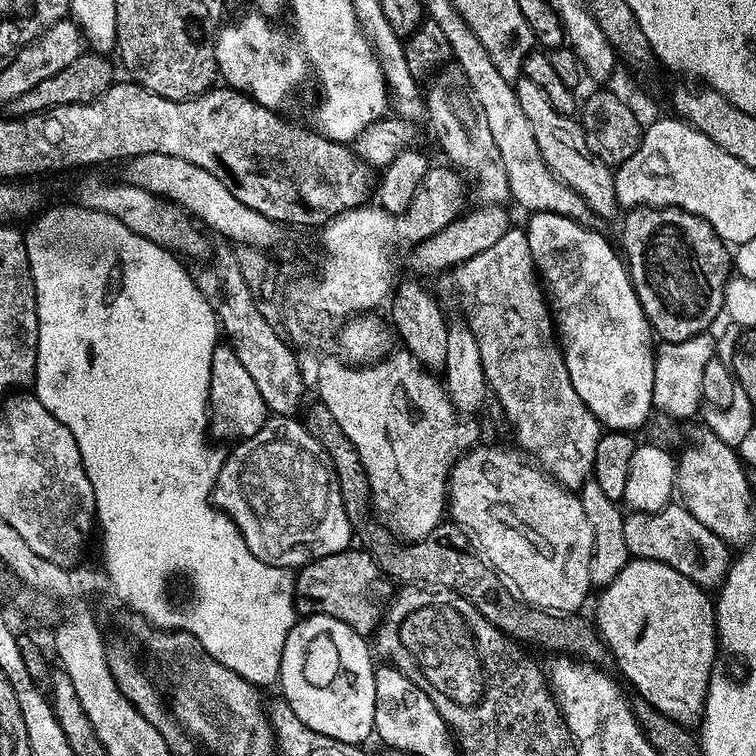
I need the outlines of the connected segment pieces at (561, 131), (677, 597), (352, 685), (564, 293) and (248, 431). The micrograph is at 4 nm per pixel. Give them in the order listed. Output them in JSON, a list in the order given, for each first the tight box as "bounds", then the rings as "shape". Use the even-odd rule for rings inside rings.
[{"bounds":[514,79,618,216],"shape":[[[519,79],[514,84],[516,100],[522,106],[522,114],[530,118],[530,126],[534,130],[534,138],[538,142],[538,150],[546,162],[546,166],[568,188],[572,188],[588,203],[589,209],[600,216],[612,216],[618,211],[616,202],[616,177],[609,165],[603,164],[590,150],[586,142],[586,134],[580,126],[579,119],[571,115],[563,116],[550,106],[546,94],[534,86],[534,82]]]},{"bounds":[594,558,718,725],"shape":[[[632,558],[599,594],[594,627],[605,649],[609,653],[612,651],[621,674],[636,687],[635,695],[676,723],[695,725],[701,719],[704,702],[708,699],[708,681],[713,675],[712,663],[718,653],[716,609],[709,593],[662,562]]]},{"bounds":[278,614,376,744],"shape":[[[308,614],[305,618],[297,619],[292,629],[286,634],[284,643],[284,664],[292,672],[301,672],[304,680],[281,679],[278,688],[281,688],[283,699],[294,710],[297,720],[301,720],[310,730],[318,730],[318,734],[326,734],[330,738],[338,738],[347,744],[365,743],[364,739],[373,735],[374,710],[376,709],[376,669],[374,652],[369,641],[359,636],[346,622],[338,622],[338,618]]]},{"bounds":[527,212,655,430],"shape":[[[537,212],[527,218],[530,254],[550,301],[554,331],[578,398],[582,398],[584,405],[596,415],[605,429],[636,430],[632,428],[642,427],[647,422],[648,415],[653,415],[654,412],[652,391],[655,358],[650,354],[654,333],[638,302],[621,255],[614,246],[612,249],[606,237],[584,228],[588,226],[579,220],[571,220],[553,212]]]},{"bounds":[208,342,270,440],"shape":[[[227,342],[217,343],[212,362],[212,385],[208,391],[210,399],[210,432],[220,440],[237,439],[236,432],[240,438],[247,438],[258,434],[262,426],[270,418],[270,413],[266,402],[262,398],[261,391],[258,390],[254,378],[242,366],[242,361],[238,359],[238,354],[234,354],[232,345]]]}]

